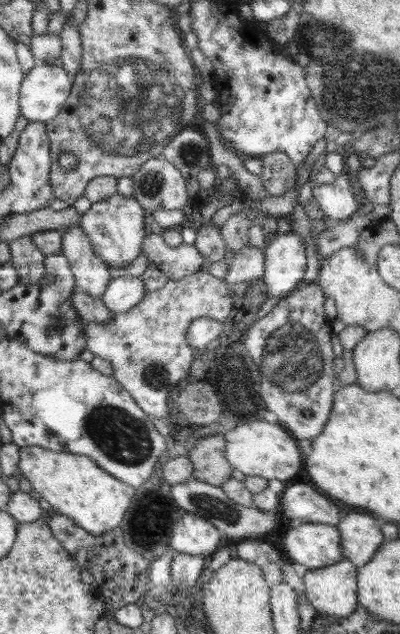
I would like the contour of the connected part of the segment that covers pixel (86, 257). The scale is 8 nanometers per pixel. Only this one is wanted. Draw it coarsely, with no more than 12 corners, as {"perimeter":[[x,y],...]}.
{"perimeter":[[79,224],[61,228],[75,286],[101,299],[110,268]]}

